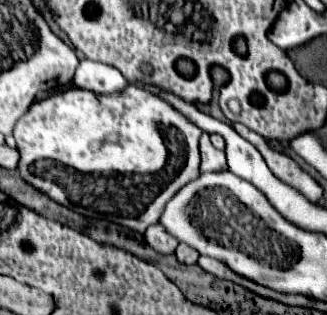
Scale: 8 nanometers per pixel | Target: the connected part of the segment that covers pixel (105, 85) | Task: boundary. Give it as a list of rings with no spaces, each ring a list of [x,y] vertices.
[[[83,59],[75,71],[73,85],[93,93],[111,93],[111,91],[123,91],[129,83],[115,67]]]

